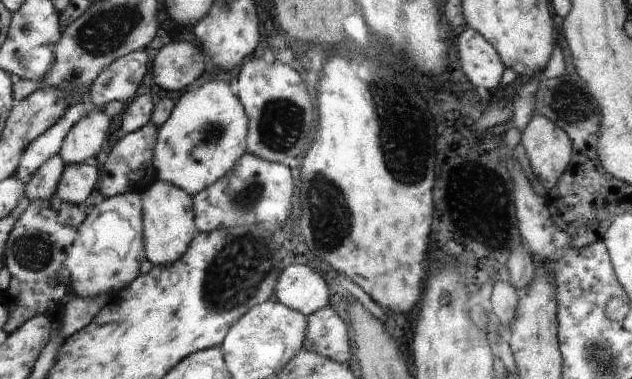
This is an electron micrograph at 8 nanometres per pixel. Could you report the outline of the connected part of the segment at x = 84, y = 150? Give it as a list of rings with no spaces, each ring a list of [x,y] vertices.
[[[103,111],[89,113],[67,133],[66,141],[58,153],[65,165],[94,162],[107,137],[110,121]]]

